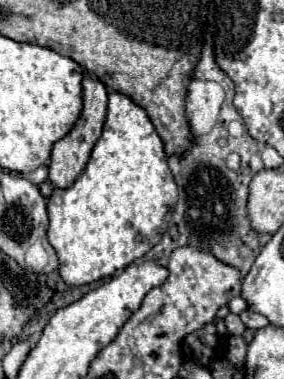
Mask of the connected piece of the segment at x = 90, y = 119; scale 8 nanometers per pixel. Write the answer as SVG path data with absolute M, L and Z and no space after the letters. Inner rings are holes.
M91 74L83 76L83 112L77 120L77 124L73 126L73 130L55 142L53 152L51 152L51 164L49 164L49 180L53 182L53 186L57 188L67 188L73 184L73 180L83 172L89 154L95 146L95 142L99 140L101 132L103 132L103 124L105 124L105 116L107 116L107 88L105 84Z

